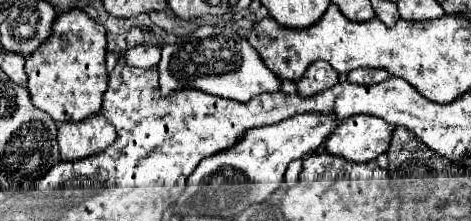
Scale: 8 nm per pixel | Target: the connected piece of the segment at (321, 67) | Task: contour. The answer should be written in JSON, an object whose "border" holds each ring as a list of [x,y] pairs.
{"border":[[[316,61],[314,65],[310,65],[310,69],[306,69],[302,81],[298,81],[296,85],[302,97],[312,97],[316,93],[334,87],[336,83],[338,83],[338,73],[334,73],[334,69],[330,69],[330,65],[326,65],[324,61]]]}

